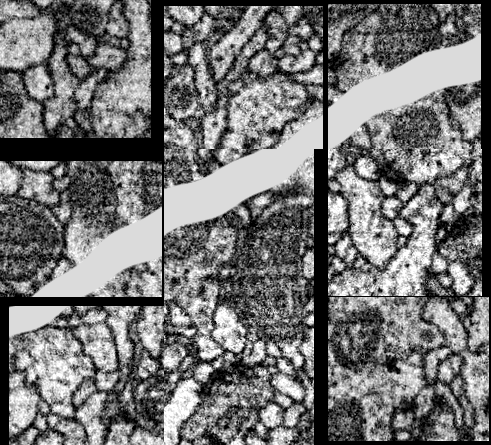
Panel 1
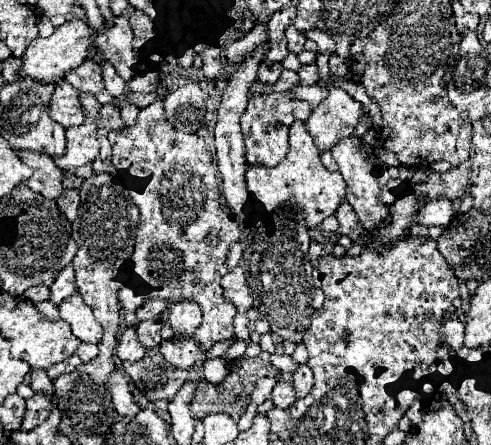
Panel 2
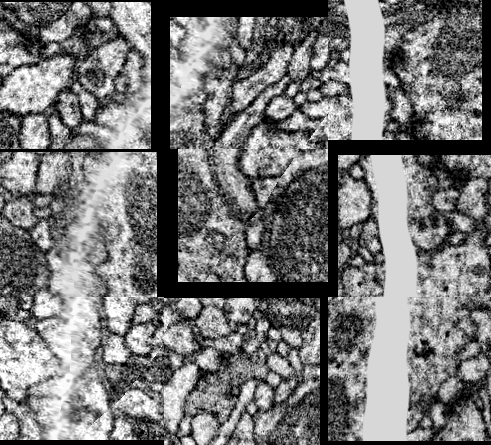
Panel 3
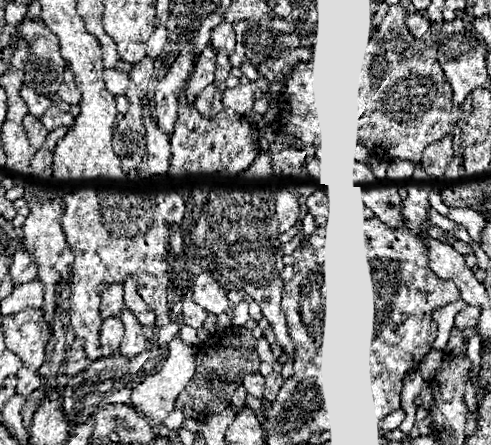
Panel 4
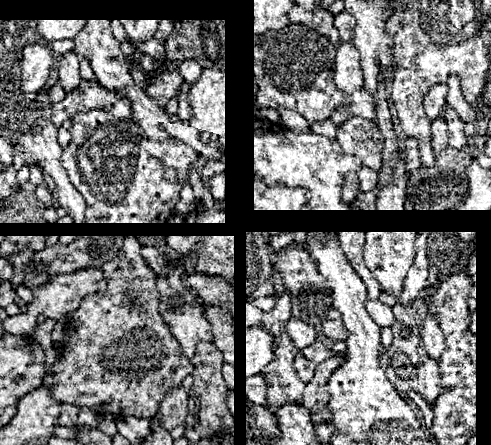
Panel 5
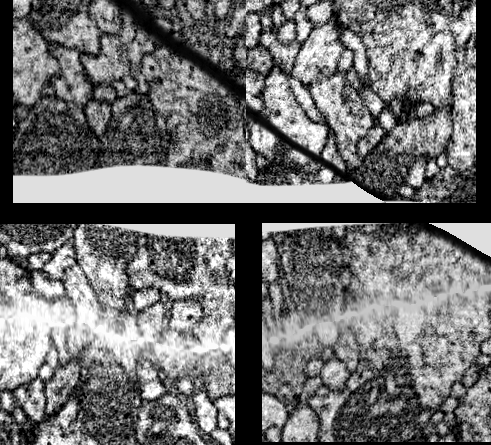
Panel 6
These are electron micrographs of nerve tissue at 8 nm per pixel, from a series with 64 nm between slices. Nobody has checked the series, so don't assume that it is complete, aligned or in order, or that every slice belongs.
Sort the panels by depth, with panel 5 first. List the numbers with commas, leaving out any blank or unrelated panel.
5, 4, 1, 3, 2, 6

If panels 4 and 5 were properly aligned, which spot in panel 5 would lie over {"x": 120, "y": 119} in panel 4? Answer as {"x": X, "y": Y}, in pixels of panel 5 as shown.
{"x": 387, "y": 345}

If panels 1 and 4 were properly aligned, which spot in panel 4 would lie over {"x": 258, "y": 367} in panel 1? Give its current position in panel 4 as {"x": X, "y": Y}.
{"x": 242, "y": 328}

